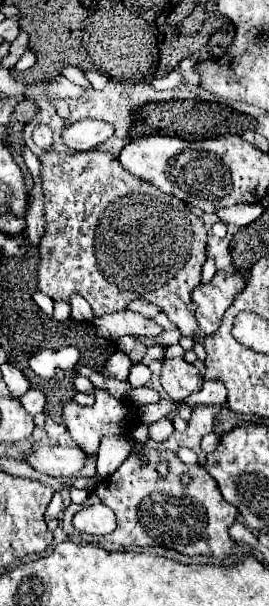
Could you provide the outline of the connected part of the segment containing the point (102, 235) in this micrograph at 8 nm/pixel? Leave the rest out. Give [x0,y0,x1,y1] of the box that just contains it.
[37,150,207,338]

